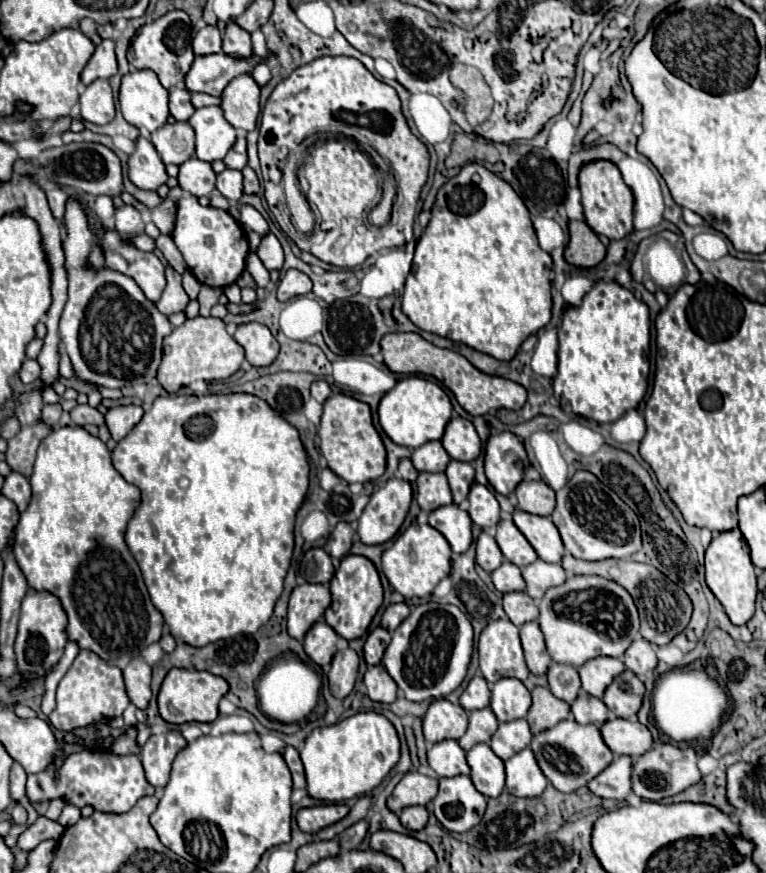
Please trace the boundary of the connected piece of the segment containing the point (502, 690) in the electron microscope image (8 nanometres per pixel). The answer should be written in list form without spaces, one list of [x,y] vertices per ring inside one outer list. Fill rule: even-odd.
[[[502,678],[492,688],[490,708],[498,716],[498,722],[510,722],[526,718],[532,706],[528,688],[516,678]]]

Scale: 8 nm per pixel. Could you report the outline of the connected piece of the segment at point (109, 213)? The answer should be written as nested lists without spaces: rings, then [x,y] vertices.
[[[98,196],[98,198],[96,198],[96,204],[94,204],[94,212],[96,212],[96,216],[98,216],[100,222],[108,222],[108,220],[114,216],[112,198],[108,198],[108,196]]]

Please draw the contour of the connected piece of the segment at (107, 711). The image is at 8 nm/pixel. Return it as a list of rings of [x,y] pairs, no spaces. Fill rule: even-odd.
[[[80,650],[76,660],[72,662],[72,666],[68,668],[68,672],[64,674],[64,678],[58,684],[56,704],[58,704],[56,710],[48,716],[50,724],[58,730],[70,732],[78,726],[92,724],[92,720],[102,724],[102,722],[106,722],[106,718],[120,716],[126,710],[126,706],[130,704],[130,698],[126,694],[122,670],[116,664],[102,660],[98,654],[94,654],[90,650]]]

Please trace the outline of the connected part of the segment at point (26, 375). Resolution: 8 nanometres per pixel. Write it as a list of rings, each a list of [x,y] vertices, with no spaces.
[[[24,360],[22,370],[20,370],[20,380],[24,384],[32,384],[38,378],[40,378],[40,364],[38,364],[38,360]]]

